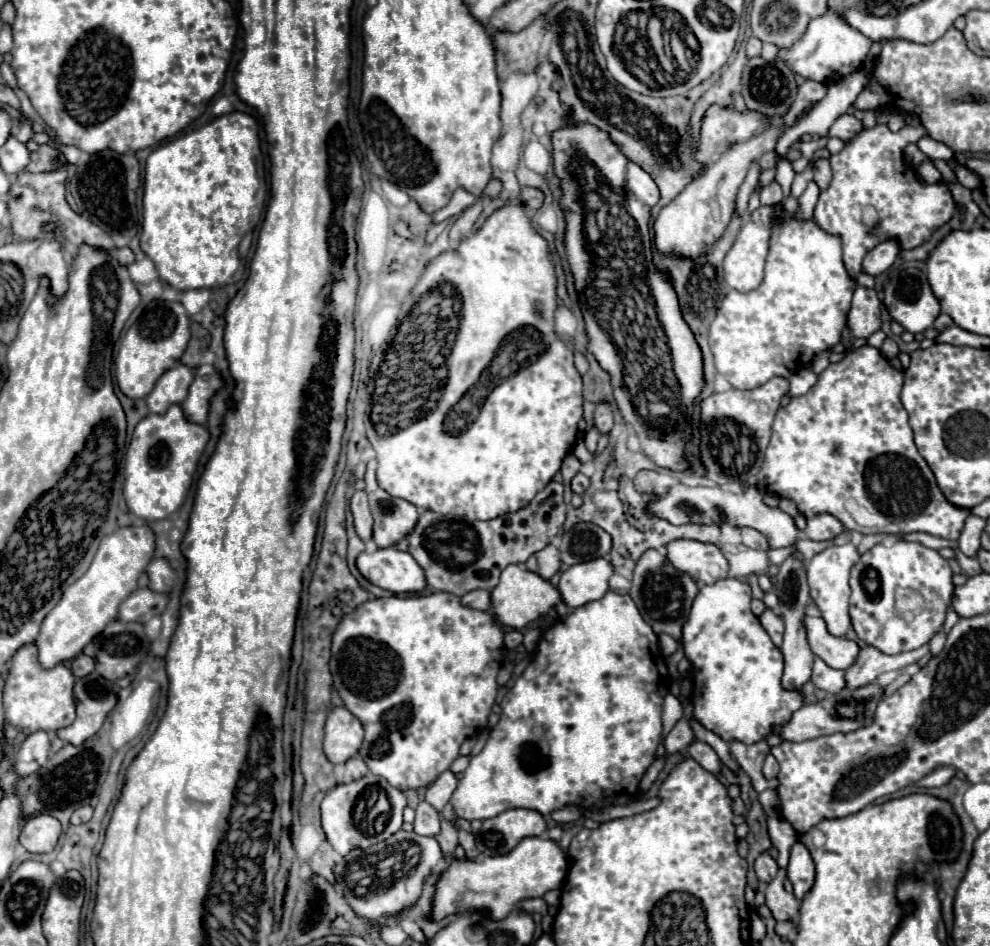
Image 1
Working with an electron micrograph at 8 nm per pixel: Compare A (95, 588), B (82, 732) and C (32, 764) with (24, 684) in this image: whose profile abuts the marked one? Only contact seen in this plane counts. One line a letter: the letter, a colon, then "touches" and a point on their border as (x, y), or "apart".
A: touches (39, 660)
B: touches (74, 709)
C: touches (39, 729)

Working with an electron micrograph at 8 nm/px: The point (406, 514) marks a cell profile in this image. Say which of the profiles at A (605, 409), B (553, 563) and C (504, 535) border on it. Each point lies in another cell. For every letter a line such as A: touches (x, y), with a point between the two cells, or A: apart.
A: apart
B: apart
C: touches (410, 531)

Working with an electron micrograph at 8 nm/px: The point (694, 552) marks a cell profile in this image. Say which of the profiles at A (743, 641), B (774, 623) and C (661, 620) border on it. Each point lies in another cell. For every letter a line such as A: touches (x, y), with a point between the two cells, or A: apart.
A: touches (715, 582)
B: apart
C: touches (679, 568)

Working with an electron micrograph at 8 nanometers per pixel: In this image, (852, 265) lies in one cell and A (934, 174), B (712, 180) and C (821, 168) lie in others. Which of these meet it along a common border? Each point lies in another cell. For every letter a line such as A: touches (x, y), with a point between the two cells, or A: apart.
A: touches (926, 181)
B: apart
C: touches (831, 176)

